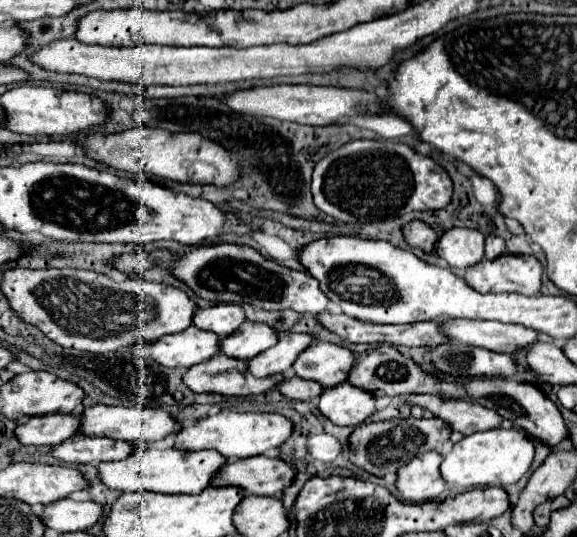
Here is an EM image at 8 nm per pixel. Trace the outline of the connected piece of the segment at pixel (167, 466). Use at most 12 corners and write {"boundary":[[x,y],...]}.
{"boundary":[[146,448],[102,462],[120,492],[200,494],[222,470],[220,452]]}

